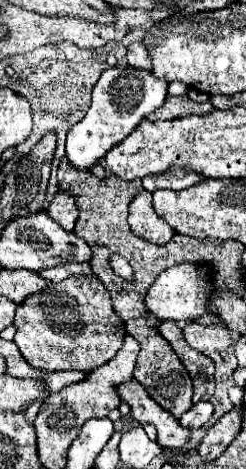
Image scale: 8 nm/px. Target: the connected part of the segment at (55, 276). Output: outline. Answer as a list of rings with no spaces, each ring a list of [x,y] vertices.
[[[66,262],[66,264],[58,264],[58,266],[54,266],[54,268],[46,268],[46,270],[38,270],[38,276],[42,276],[42,278],[46,278],[46,280],[50,280],[50,282],[62,282],[62,280],[66,280],[68,278],[68,274],[78,274],[78,272],[92,272],[92,268],[90,266],[84,266],[84,264],[70,264],[70,262]]]

